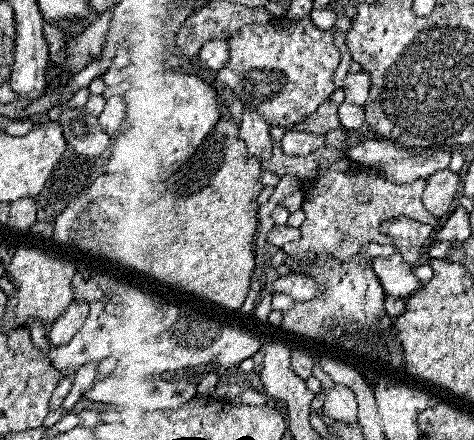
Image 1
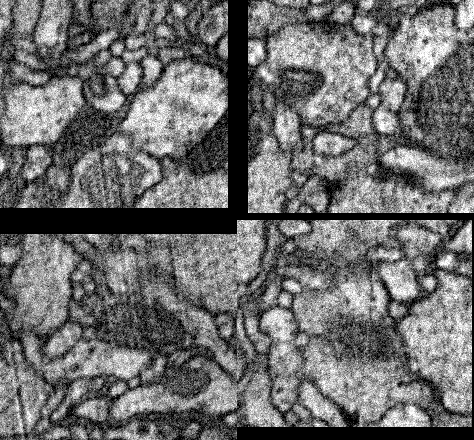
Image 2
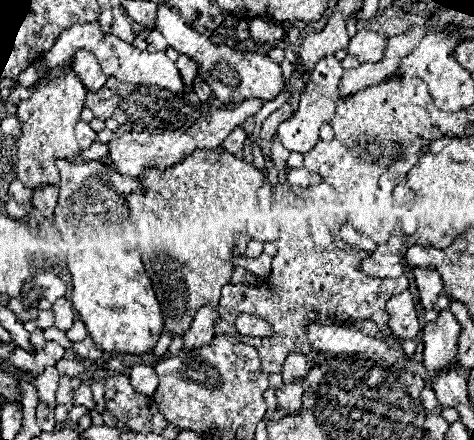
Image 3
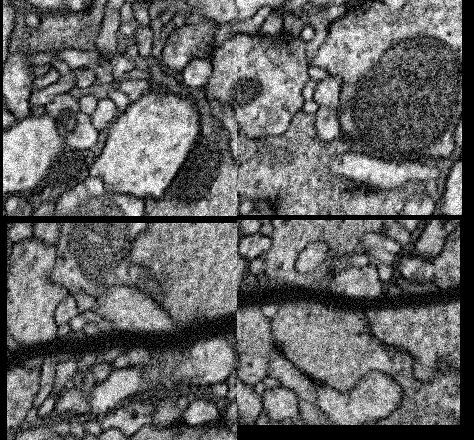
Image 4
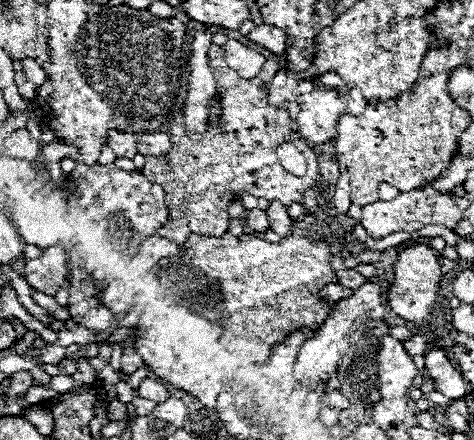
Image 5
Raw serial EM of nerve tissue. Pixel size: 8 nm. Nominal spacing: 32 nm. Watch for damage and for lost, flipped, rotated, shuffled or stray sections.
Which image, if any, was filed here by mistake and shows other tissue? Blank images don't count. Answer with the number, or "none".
none

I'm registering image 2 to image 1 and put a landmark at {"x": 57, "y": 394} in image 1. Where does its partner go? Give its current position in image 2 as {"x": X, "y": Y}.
{"x": 47, "y": 405}

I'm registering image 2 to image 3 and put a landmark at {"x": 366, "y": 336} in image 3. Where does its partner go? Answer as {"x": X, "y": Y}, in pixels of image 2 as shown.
{"x": 442, "y": 174}

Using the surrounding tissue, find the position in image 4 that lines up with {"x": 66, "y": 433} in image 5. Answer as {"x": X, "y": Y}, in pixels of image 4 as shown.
{"x": 62, "y": 25}

